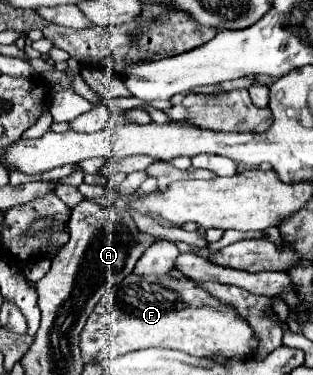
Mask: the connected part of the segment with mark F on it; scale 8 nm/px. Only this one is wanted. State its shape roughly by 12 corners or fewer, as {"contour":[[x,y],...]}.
{"contour":[[128,275],[94,307],[88,359],[164,347],[246,359],[258,339],[192,279]]}

